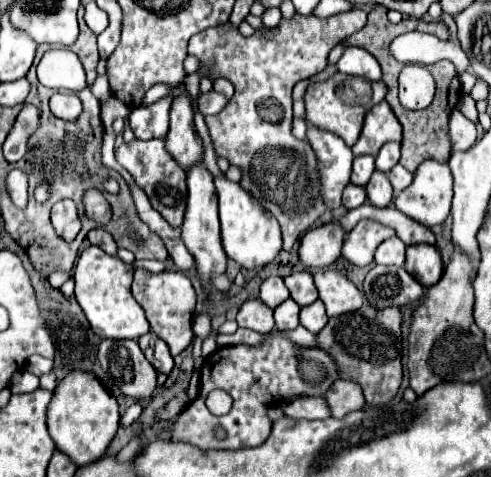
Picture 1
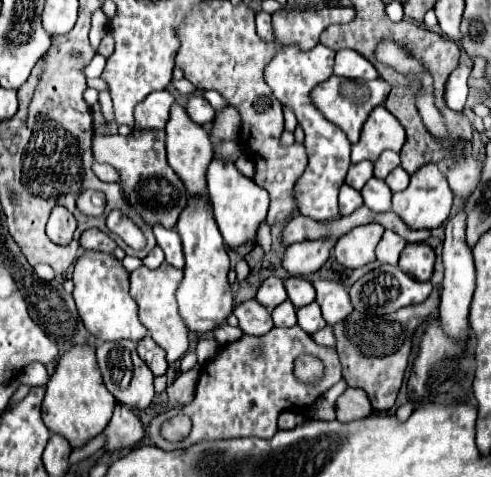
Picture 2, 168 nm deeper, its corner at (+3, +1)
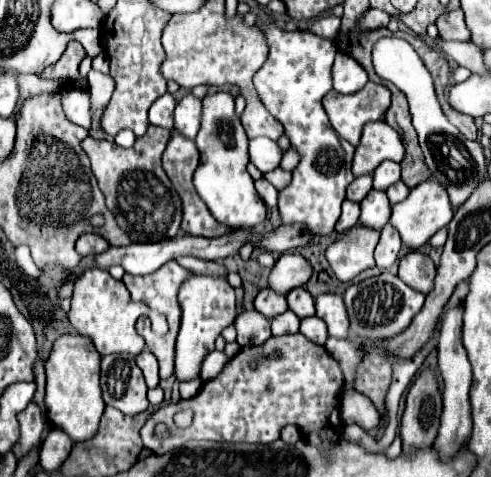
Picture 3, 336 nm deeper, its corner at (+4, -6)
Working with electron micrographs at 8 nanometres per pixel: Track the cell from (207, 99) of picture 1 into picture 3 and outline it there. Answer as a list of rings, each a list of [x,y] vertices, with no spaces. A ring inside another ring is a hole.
[[[186,94],[174,110],[174,128],[182,132],[186,138],[194,138],[200,130],[200,116],[202,116],[202,100]]]

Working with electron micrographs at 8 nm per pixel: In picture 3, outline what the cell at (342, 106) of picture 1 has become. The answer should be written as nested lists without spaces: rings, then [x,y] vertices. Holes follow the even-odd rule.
[[[368,82],[354,94],[330,90],[322,104],[336,134],[358,146],[364,124],[384,118],[384,112],[390,106],[390,90],[382,84]]]

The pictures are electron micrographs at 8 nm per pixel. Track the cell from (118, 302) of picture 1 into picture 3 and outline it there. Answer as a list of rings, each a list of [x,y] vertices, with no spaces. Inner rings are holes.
[[[92,268],[92,270],[84,270],[74,282],[72,308],[68,312],[68,318],[70,324],[76,328],[76,332],[88,336],[102,356],[114,352],[128,352],[138,356],[144,350],[144,340],[138,336],[134,324],[138,316],[146,312],[148,308],[144,304],[130,300],[130,292],[126,290],[126,286],[120,280],[114,280],[108,274],[108,270]]]

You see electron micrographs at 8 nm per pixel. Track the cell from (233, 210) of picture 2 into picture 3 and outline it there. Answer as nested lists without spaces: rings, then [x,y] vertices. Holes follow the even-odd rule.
[[[216,92],[202,102],[202,128],[196,136],[200,166],[194,172],[194,186],[220,224],[226,224],[230,230],[254,228],[264,222],[266,206],[254,188],[254,180],[246,172],[248,136],[234,114],[234,96],[228,92]]]

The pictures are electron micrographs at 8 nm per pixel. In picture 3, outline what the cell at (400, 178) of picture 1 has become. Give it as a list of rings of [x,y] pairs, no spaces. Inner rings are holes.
[[[398,180],[396,184],[392,184],[392,186],[386,190],[386,194],[388,194],[390,202],[392,202],[392,204],[396,204],[396,202],[402,202],[402,200],[410,194],[410,190],[406,188],[406,184],[404,184],[402,180]]]

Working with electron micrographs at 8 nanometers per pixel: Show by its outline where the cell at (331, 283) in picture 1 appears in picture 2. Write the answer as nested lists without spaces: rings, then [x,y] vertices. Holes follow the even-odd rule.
[[[319,279],[313,283],[313,287],[317,291],[317,303],[323,311],[327,325],[335,325],[335,323],[343,321],[353,311],[349,293],[341,283]]]

